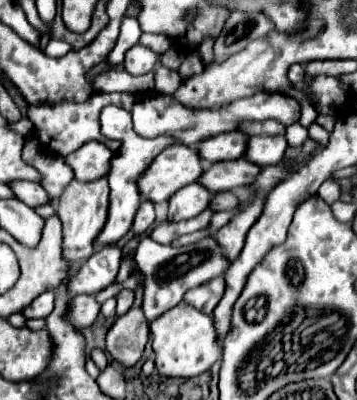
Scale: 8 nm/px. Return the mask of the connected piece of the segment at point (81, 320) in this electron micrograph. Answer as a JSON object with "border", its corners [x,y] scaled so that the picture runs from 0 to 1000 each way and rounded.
{"border":[[[221,735],[221,740],[204,740],[199,755],[193,755],[193,770],[188,770],[188,805],[227,825],[227,820],[244,820],[266,805],[272,785],[277,785],[277,760],[266,755],[261,740],[238,740],[238,735]]]}

